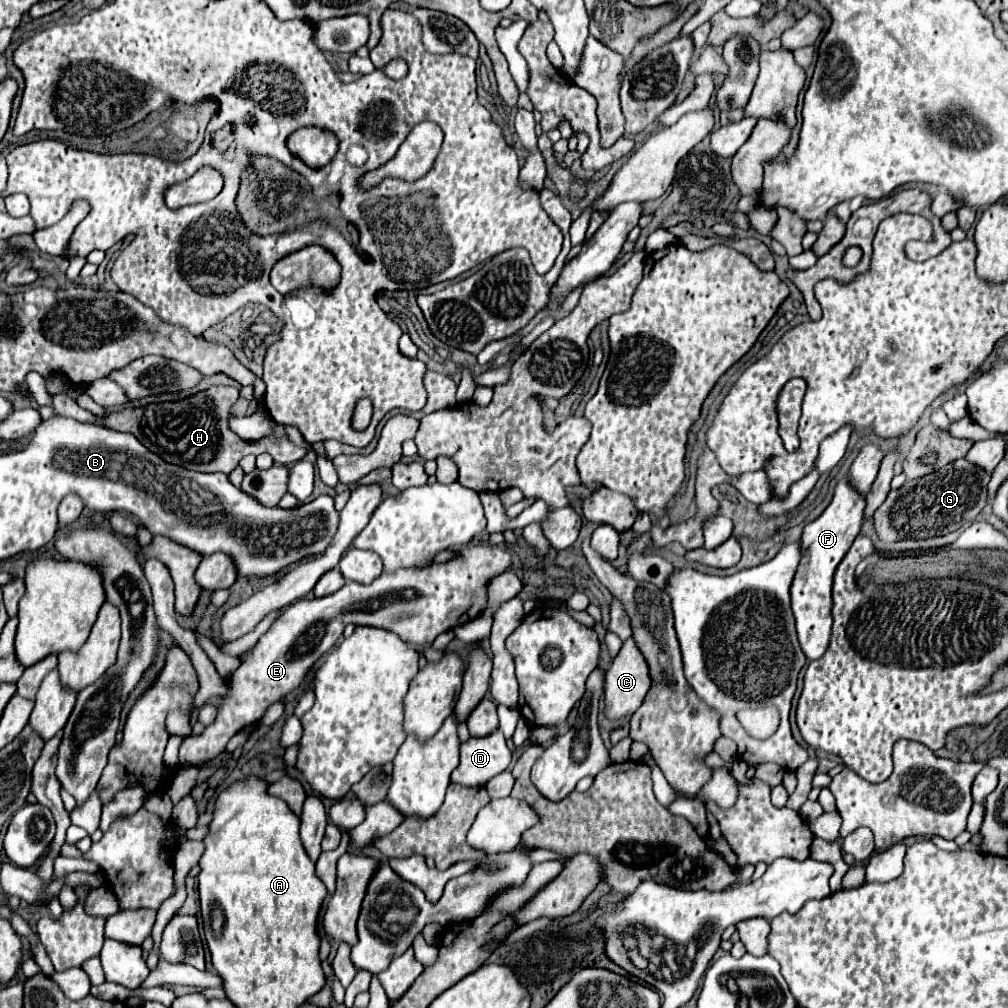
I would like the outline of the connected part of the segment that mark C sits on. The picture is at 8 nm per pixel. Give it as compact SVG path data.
M630 637L628 641L624 641L620 653L614 657L612 665L606 671L606 685L604 685L604 701L606 701L604 715L606 715L606 719L618 721L618 719L630 717L642 705L648 689L650 689L648 665L646 665L642 653L638 651L634 639Z

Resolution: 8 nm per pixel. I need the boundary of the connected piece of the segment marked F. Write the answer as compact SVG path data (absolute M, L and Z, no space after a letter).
M842 479L836 485L832 503L824 509L824 513L818 519L808 523L802 531L802 539L800 539L802 559L800 559L798 571L790 587L790 597L792 597L792 613L796 619L798 641L808 661L820 659L828 647L830 627L832 627L832 615L830 615L832 577L834 577L838 563L842 561L842 557L846 555L854 537L860 531L862 517L864 517L864 505L866 505L864 497L848 485L848 479Z

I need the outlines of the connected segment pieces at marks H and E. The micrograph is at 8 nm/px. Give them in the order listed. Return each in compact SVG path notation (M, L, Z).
M212 385L206 391L198 391L196 395L190 395L190 397L178 399L178 401L150 403L150 405L144 405L144 407L124 407L120 411L106 413L104 417L96 417L94 413L82 409L66 393L50 395L56 415L72 417L72 419L78 419L78 421L90 421L90 423L106 425L106 427L110 427L114 431L128 431L142 445L146 445L146 449L154 451L164 461L180 465L184 469L192 469L192 471L202 471L202 473L222 471L222 473L228 475L238 465L238 461L242 457L246 457L248 453L252 453L252 455L270 453L276 463L284 463L284 465L298 463L298 461L302 461L306 457L306 451L302 451L300 447L292 445L288 441L288 436L284 429L285 426L283 425L275 425L272 428L271 437L268 436L264 437L264 439L258 439L258 441L252 441L250 447L244 447L246 441L242 441L228 427L230 407L236 403L238 398L239 389L236 387Z
M466 547L460 551L460 555L456 559L452 559L448 563L434 563L434 565L420 569L420 571L402 569L396 573L382 573L370 585L346 581L346 585L332 595L326 595L322 599L300 599L300 601L288 605L288 609L274 621L274 625L258 639L258 643L252 649L252 653L248 655L248 659L230 675L230 679L226 683L228 693L224 697L220 697L216 721L212 725L208 725L202 735L184 739L184 743L180 747L180 763L182 765L198 765L198 763L212 761L212 759L220 757L226 751L228 741L238 731L242 731L244 727L256 725L264 717L266 709L272 703L276 703L284 695L292 693L306 679L312 665L336 645L336 641L340 639L340 635L348 623L382 627L382 629L394 631L396 635L400 635L402 641L406 641L410 645L424 647L426 643L432 643L440 633L464 623L464 615L466 615L466 619L478 617L482 613L482 609L486 607L488 581L492 577L500 575L502 571L506 571L508 565L510 565L510 553L500 547Z

